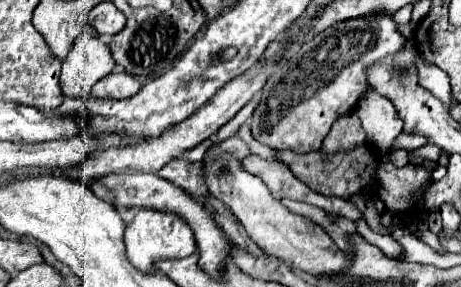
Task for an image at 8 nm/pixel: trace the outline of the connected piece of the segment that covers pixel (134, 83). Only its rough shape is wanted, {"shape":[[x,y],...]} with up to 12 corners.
{"shape":[[124,71],[100,79],[92,97],[128,99],[140,81]]}

